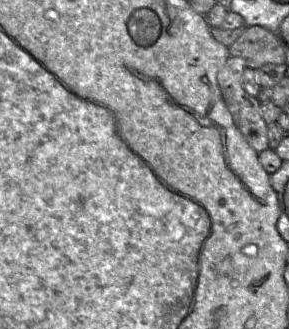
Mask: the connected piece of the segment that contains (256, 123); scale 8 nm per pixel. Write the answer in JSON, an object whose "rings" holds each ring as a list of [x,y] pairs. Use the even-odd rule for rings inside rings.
{"rings":[[[230,56],[224,66],[217,73],[217,82],[223,99],[236,127],[240,130],[248,144],[257,152],[268,148],[268,125],[261,114],[260,102],[248,94],[242,86],[242,75],[247,68],[245,60],[241,57]]]}

